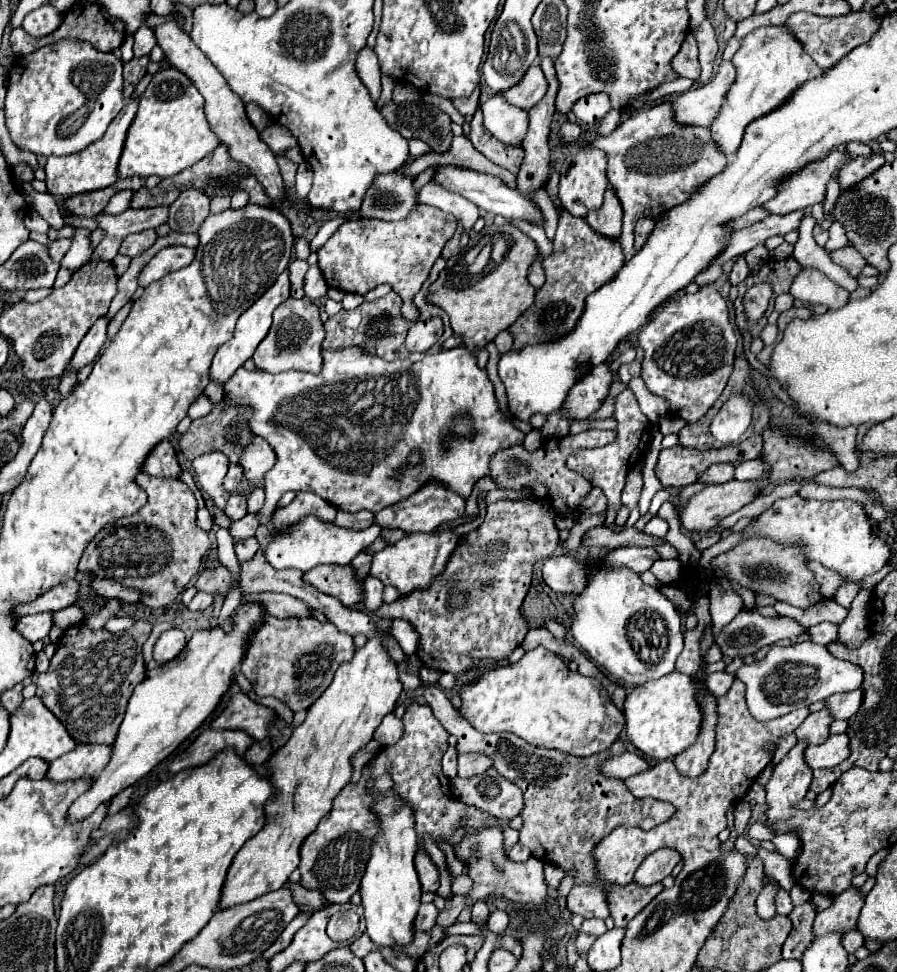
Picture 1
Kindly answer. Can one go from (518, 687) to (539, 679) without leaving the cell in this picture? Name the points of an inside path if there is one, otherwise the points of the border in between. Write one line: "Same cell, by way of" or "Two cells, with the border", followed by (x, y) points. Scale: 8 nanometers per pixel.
Same cell, by way of (531, 688)

